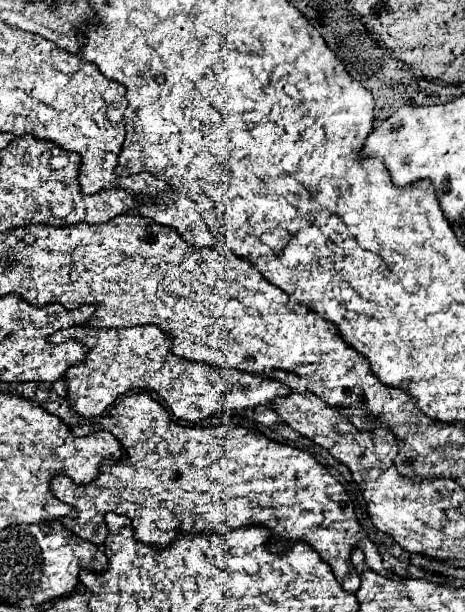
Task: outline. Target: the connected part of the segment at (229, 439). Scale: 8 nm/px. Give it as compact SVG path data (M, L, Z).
M134 393L130 397L124 397L120 403L112 405L108 409L108 415L104 415L98 421L98 427L110 431L124 445L128 453L124 465L108 463L100 467L100 477L86 487L76 485L66 475L58 475L52 481L52 493L60 501L78 509L76 519L60 518L62 525L72 533L76 533L78 537L88 539L94 545L102 545L104 515L108 511L126 515L132 521L134 537L140 543L160 549L168 547L178 533L192 533L192 535L230 533L238 527L262 525L272 531L272 539L268 541L272 553L284 555L286 545L296 541L308 543L332 567L336 579L348 593L356 593L360 589L360 577L350 563L352 549L364 551L366 565L370 569L374 569L376 573L390 575L390 571L382 567L382 557L376 545L368 539L366 531L360 527L358 517L354 513L354 503L348 497L346 489L308 451L276 443L266 435L262 435L260 431L232 423L214 425L214 427L178 425L176 421L170 419L169 413L146 393Z

